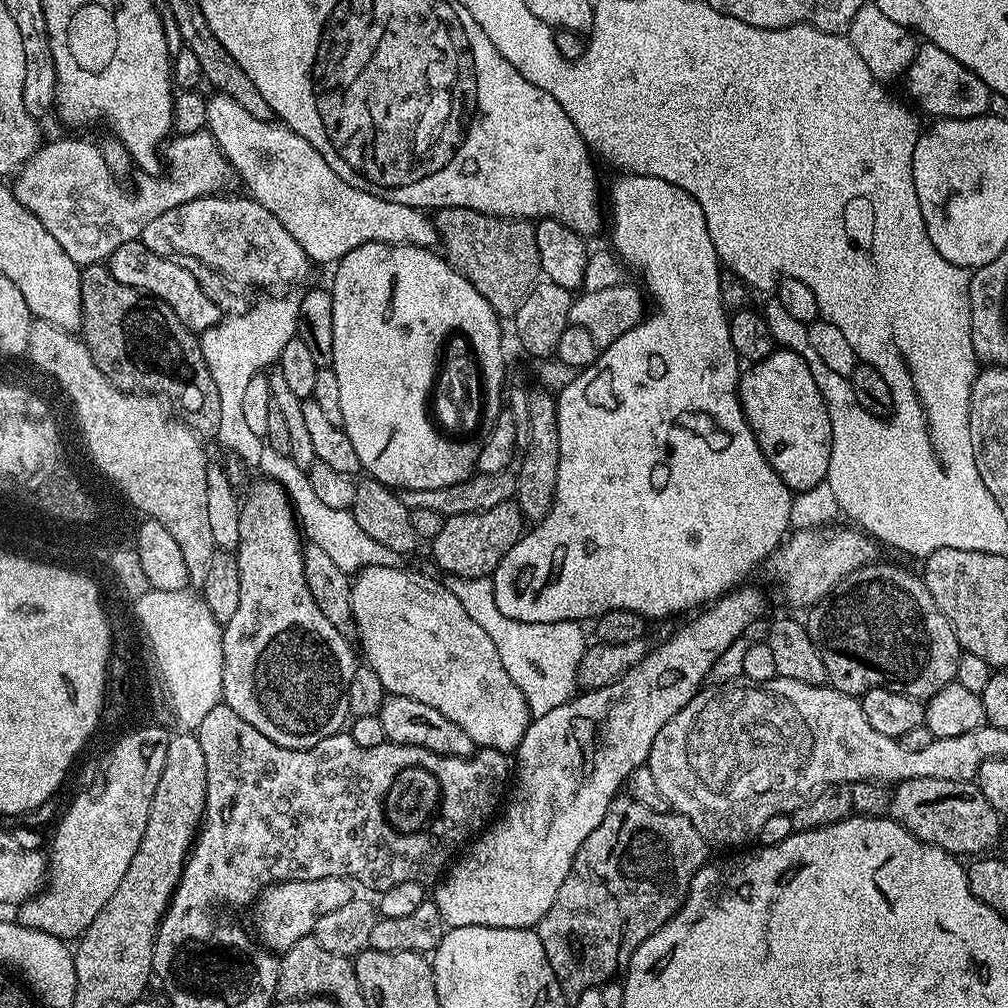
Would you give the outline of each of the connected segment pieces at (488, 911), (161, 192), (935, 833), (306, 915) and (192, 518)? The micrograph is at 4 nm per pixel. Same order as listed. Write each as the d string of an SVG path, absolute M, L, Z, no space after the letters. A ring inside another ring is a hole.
M740 586L731 592L726 592L719 600L711 601L703 610L697 611L691 617L693 620L689 624L682 625L669 640L662 641L657 648L655 645L644 655L640 664L635 664L633 668L626 670L626 674L622 674L622 678L610 682L610 686L581 691L579 694L573 695L572 699L567 700L562 706L554 706L554 710L550 710L550 714L537 716L529 723L526 734L514 753L514 783L511 785L510 795L507 797L502 811L491 821L490 826L485 827L451 861L450 867L441 875L435 885L435 888L437 887L436 893L431 893L430 899L438 906L438 914L442 914L448 928L461 928L471 924L487 928L532 928L539 924L541 918L546 914L546 910L550 910L550 906L554 906L554 898L558 898L558 886L562 886L562 882L566 882L566 874L570 874L570 866L574 862L582 842L586 842L586 838L590 838L590 834L594 834L598 822L602 822L602 818L606 818L606 810L610 806L610 802L616 799L618 793L625 787L629 774L647 765L650 746L654 742L654 738L658 738L658 730L662 730L662 726L666 726L666 722L670 722L670 718L674 718L674 714L678 714L678 710L682 710L682 706L686 706L686 702L690 702L690 698L696 696L705 681L711 677L714 662L718 662L723 651L730 650L732 643L741 639L745 635L744 631L767 610L767 598L758 589L748 587Z
M207 130L185 136L173 135L163 145L162 164L166 172L168 168L168 176L141 175L136 189L128 193L126 189L120 188L121 181L107 168L95 143L91 144L88 140L52 140L49 144L48 141L41 143L35 154L15 173L16 184L11 185L11 190L18 202L22 202L22 206L26 206L26 210L30 210L30 214L34 214L34 218L38 218L38 222L42 222L42 226L50 230L50 235L58 241L58 246L62 246L62 250L70 254L75 264L103 264L110 254L114 254L114 250L118 250L118 246L139 240L142 230L146 230L146 226L150 226L154 218L166 214L166 210L174 210L174 206L194 202L203 196L223 193L227 189L224 187L234 180L232 166L224 157L223 149L216 145L216 139Z
M910 778L901 780L890 792L890 816L923 844L933 844L952 853L957 858L976 858L987 853L1000 836L1001 813L986 802L986 794L971 780L947 780L946 778Z
M319 876L313 880L282 880L275 884L269 884L251 905L252 924L256 927L254 936L270 952L282 954L298 942L298 938L313 935L316 931L316 920L322 918L330 910L338 910L338 906L346 906L346 902L354 899L353 881L346 876Z
M33 319L31 336L36 360L48 371L55 372L68 393L75 397L84 432L104 473L120 480L136 504L149 509L152 519L166 526L182 550L189 585L202 586L206 582L206 570L210 570L210 558L214 558L218 549L206 510L206 474L210 461L204 457L201 437L183 422L172 424L163 399L118 390L96 365L88 345L69 329Z

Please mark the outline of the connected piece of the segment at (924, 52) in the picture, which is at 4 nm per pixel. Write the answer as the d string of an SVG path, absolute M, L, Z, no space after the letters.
M921 43L916 49L916 57L908 67L902 84L908 87L908 96L931 118L946 120L974 120L988 112L990 95L986 82L978 78L958 58L950 58L946 50L936 44Z

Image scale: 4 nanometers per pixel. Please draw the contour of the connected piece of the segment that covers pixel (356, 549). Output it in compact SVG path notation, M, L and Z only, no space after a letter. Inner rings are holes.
M265 447L258 468L259 471L264 471L261 473L267 479L275 480L277 484L283 486L289 500L292 501L292 510L296 513L299 527L302 529L307 543L320 547L337 564L338 570L355 574L370 566L395 568L401 563L401 553L386 550L386 546L378 546L378 542L374 542L374 538L370 538L370 534L365 534L362 526L358 526L358 522L354 522L351 511L333 510L330 506L325 506L314 495L307 471L299 468L283 451Z

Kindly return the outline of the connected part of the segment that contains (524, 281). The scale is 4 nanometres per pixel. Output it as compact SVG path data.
M442 208L435 213L436 235L443 255L482 294L501 318L515 317L518 306L526 302L526 294L541 279L538 262L536 226L530 220L511 220L505 216L488 216L469 208Z

